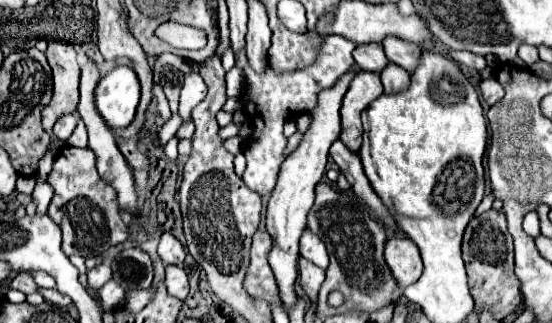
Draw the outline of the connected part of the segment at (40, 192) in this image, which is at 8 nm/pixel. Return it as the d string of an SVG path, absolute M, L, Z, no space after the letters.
M37 179L35 191L33 191L33 199L37 203L37 213L47 213L47 207L51 203L51 197L53 197L53 189L45 181L39 181Z

